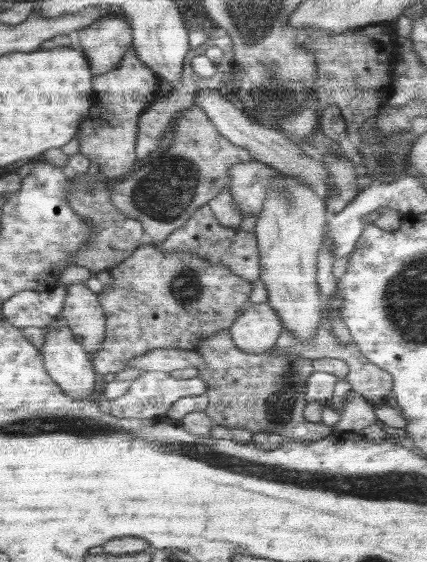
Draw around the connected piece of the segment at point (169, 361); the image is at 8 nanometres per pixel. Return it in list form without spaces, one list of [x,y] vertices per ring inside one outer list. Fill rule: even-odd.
[[[152,349],[141,357],[136,357],[128,363],[129,369],[142,369],[143,371],[172,372],[195,367],[199,371],[206,368],[205,360],[197,351],[185,349]]]

